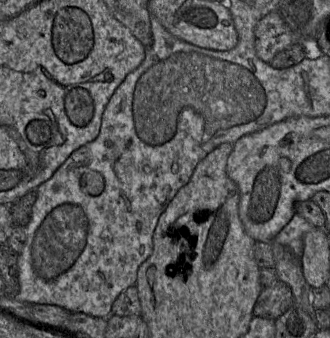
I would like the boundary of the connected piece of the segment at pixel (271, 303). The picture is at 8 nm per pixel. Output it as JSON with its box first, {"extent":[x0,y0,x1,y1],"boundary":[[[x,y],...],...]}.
{"extent":[253,280,294,320],"boundary":[[[281,280],[263,287],[253,308],[253,315],[276,320],[294,305],[291,288]]]}

